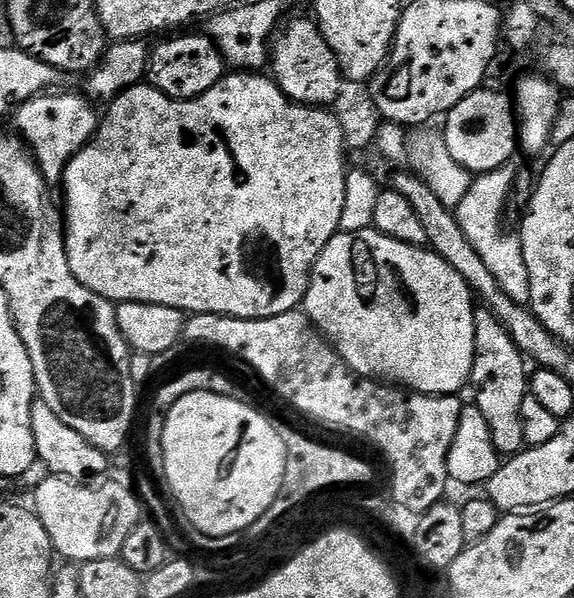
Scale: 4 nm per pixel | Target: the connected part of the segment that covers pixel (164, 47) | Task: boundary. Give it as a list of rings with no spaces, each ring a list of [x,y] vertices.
[[[184,34],[161,39],[164,41],[157,48],[151,49],[146,80],[172,100],[195,100],[196,97],[206,94],[206,90],[213,88],[226,75],[226,65],[220,51],[216,49],[216,43],[208,39],[207,35],[180,35]]]

